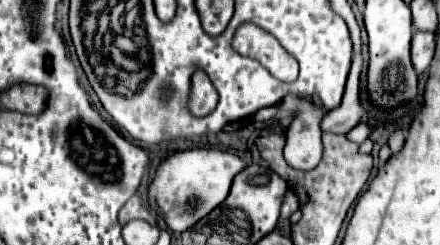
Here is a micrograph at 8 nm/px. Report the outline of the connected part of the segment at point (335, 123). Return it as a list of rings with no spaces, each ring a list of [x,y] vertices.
[[[355,20],[349,22],[349,30],[353,36],[353,48],[355,48],[355,58],[349,70],[345,94],[341,100],[341,106],[327,112],[321,120],[321,132],[333,132],[333,134],[345,134],[349,128],[353,128],[359,118],[363,116],[363,108],[359,104],[359,74],[361,74],[361,42],[359,42],[359,26]]]

